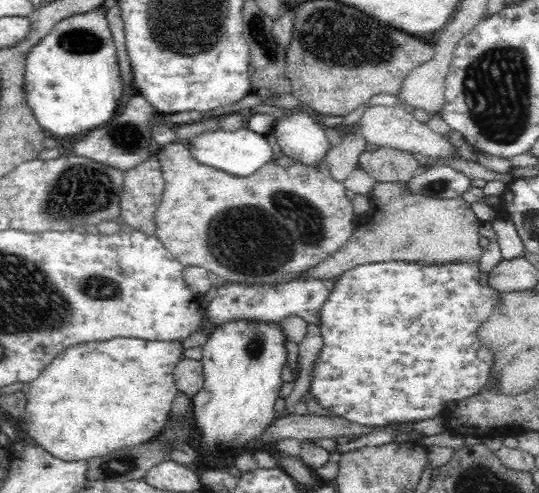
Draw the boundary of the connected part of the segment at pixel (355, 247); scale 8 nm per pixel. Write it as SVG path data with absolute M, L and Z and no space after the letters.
M412 179L394 181L378 181L374 186L365 189L369 197L369 209L360 215L357 228L352 232L348 241L340 246L331 257L322 264L316 265L309 273L319 273L321 277L332 277L336 273L348 272L354 267L366 263L386 261L418 262L423 265L480 265L480 259L485 249L480 245L480 227L483 221L476 215L472 204L464 197L446 198L428 196L412 190Z

